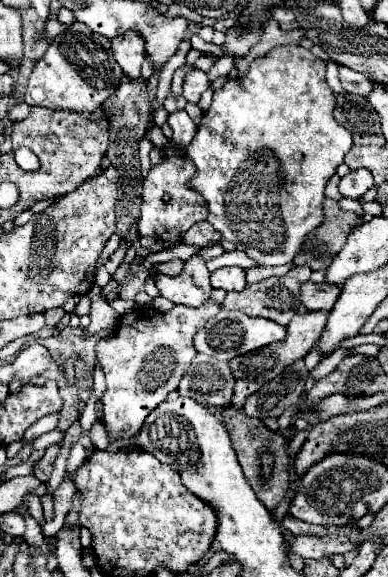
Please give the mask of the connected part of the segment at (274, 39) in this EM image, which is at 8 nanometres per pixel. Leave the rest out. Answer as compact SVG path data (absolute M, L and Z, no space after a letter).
M267 20L265 22L265 32L261 34L261 42L255 44L253 52L249 52L249 56L261 56L269 50L273 50L275 46L283 46L283 44L299 44L299 40L305 36L305 32L301 28L285 32L277 26L275 20Z

